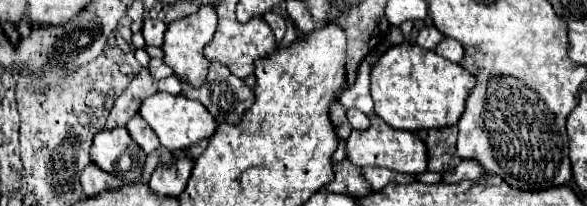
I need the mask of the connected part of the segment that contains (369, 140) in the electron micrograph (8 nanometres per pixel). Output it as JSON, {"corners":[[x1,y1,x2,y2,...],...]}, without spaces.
{"corners":[[367,114,367,116,371,120,371,128,353,130,351,136,347,138,347,158,355,166,381,166,405,174,427,172,427,146,423,144,423,140,419,140,417,134,391,130,389,124,383,124,383,120,377,114]]}

